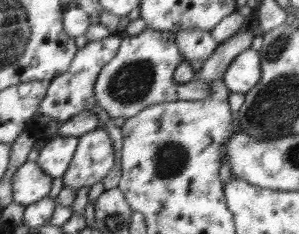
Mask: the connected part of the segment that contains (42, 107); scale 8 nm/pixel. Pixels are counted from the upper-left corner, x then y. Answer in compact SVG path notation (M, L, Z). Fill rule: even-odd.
M111 33L108 37L98 41L88 42L80 54L73 57L72 65L68 71L49 80L49 86L44 99L38 105L31 119L29 130L36 135L37 139L49 139L56 137L60 125L68 119L78 115L84 110L90 109L97 103L94 97L94 86L100 70L108 63L118 51L122 35Z

